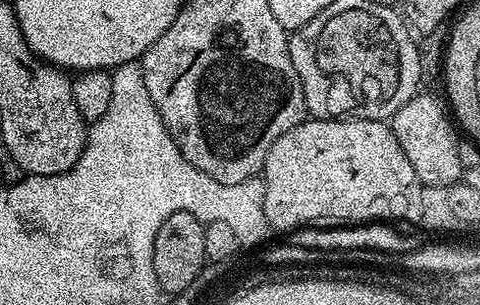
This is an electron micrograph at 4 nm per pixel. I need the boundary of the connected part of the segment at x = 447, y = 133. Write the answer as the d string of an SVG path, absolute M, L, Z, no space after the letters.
M418 92L407 103L403 103L399 111L393 113L391 128L422 186L429 188L430 185L433 189L445 191L462 180L463 164L461 165L461 149L457 146L459 133L455 122L448 108L438 101L429 93Z

